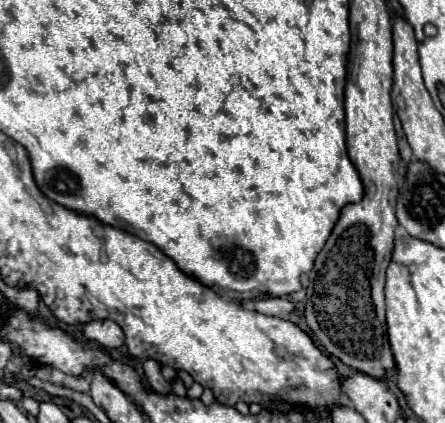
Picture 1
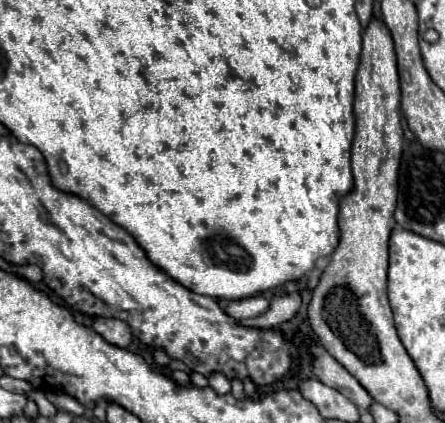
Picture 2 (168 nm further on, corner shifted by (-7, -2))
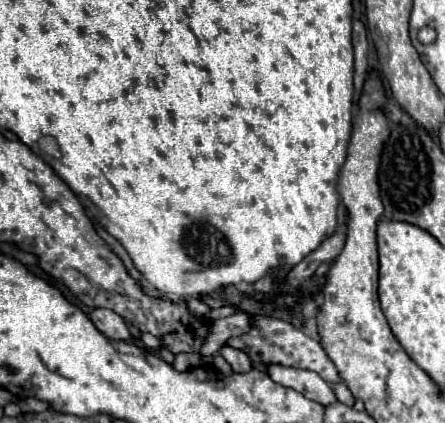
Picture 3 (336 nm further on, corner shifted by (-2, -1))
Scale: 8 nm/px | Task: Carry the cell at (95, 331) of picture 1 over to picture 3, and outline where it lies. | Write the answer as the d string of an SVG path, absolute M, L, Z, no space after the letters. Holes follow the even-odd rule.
M94 308L90 312L90 320L94 322L94 326L112 340L128 340L130 332L126 322L122 320L122 316L118 316L114 310L108 308Z

